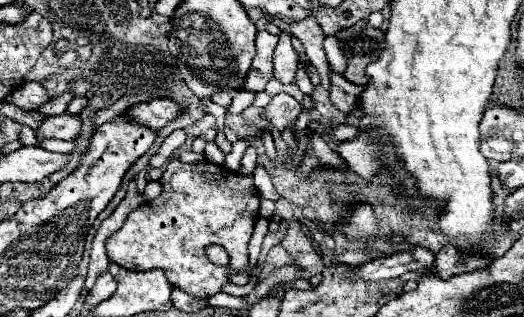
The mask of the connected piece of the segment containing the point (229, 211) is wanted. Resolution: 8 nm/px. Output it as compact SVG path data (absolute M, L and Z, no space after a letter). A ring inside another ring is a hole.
M170 160L164 174L160 176L160 184L162 184L162 194L138 206L136 210L132 210L124 226L106 240L108 258L126 270L160 268L164 270L172 286L184 290L190 296L206 300L214 296L216 292L220 292L222 286L230 282L228 272L244 272L244 268L248 268L248 242L250 242L254 224L258 220L258 210L260 210L260 196L256 196L254 178L242 176L238 172L230 172L224 166L212 164L212 162L182 164L178 160ZM210 244L220 244L228 250L230 262L226 268L214 266L206 258L204 248Z

